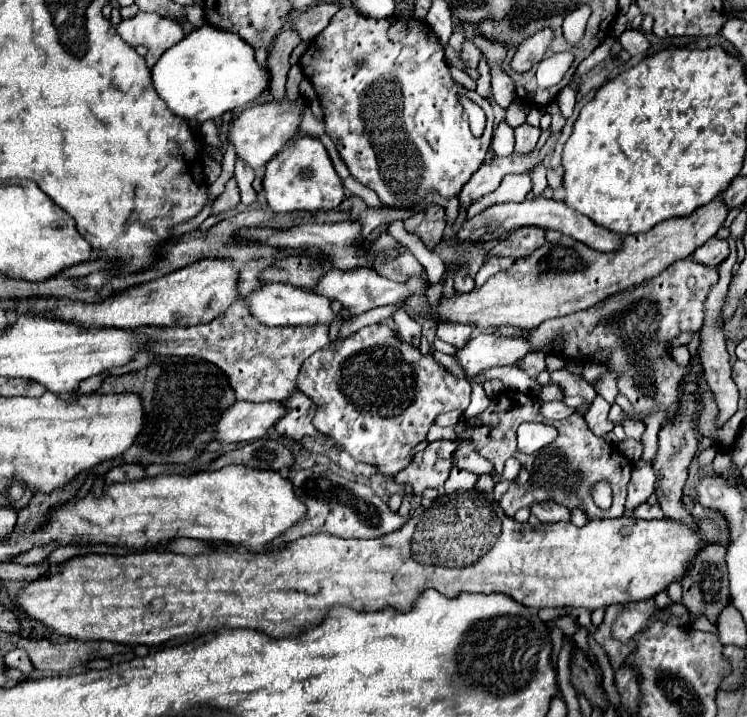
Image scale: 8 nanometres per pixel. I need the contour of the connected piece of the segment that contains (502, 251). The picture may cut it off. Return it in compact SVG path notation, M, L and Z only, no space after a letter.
M523 226L513 230L509 238L497 242L497 246L493 246L487 256L511 256L519 260L519 258L527 258L543 244L545 244L545 230L537 226Z

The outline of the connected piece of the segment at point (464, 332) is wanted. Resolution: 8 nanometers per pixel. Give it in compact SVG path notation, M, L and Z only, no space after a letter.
M437 322L437 338L443 342L453 344L455 348L465 346L465 342L471 338L475 326L473 324L459 324L459 322Z

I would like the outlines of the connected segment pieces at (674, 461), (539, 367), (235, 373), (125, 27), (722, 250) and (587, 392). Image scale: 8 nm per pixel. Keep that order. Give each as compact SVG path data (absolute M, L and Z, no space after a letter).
M689 374L685 378L685 388L681 390L681 408L679 408L679 414L675 416L675 420L671 424L667 424L665 428L661 428L659 432L659 452L657 452L657 458L653 462L653 470L657 474L657 484L655 484L655 494L659 496L659 506L661 510L665 512L667 518L673 518L673 520L681 520L681 522L687 522L689 526L693 526L693 518L691 514L685 510L683 502L681 502L681 490L685 486L685 480L687 480L687 466L691 464L695 452L697 452L697 434L695 434L695 428L693 428L693 416L689 414L695 414L697 412L697 404L695 404L695 396L697 394L697 386L695 386L695 376Z
M541 351L528 353L525 358L521 358L521 368L531 378L535 378L537 374L546 370L545 357L546 354Z
M237 300L221 318L209 322L209 324L199 324L199 326L175 326L175 328L139 328L137 332L145 334L151 338L149 350L161 356L193 356L201 358L207 362L213 362L219 366L227 376L229 382L235 390L237 400L247 400L247 402L267 402L267 400L285 400L289 394L297 390L297 374L301 364L317 350L321 350L325 344L329 344L327 336L327 326L261 326L253 314L249 314L249 306L245 302Z
M139 12L131 20L121 20L121 24L117 26L117 32L131 46L139 46L139 44L149 46L149 52L147 52L149 68L157 62L157 58L167 48L171 48L185 36L177 22L169 18L161 18L157 14L145 14L145 12Z
M711 238L707 240L701 248L697 248L693 252L693 260L695 262L701 262L705 266L719 266L725 258L729 256L729 246L727 246L727 240L719 240L719 238Z
M565 368L550 374L551 381L561 387L565 396L580 396L590 405L597 394L594 387L587 383L582 375L570 373Z

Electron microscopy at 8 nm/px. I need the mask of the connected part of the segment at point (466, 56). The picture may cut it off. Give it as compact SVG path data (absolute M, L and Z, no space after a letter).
M465 40L463 48L461 48L461 60L465 62L465 66L467 66L467 68L477 68L479 62L481 62L481 56L483 56L483 54L481 54L471 42Z

